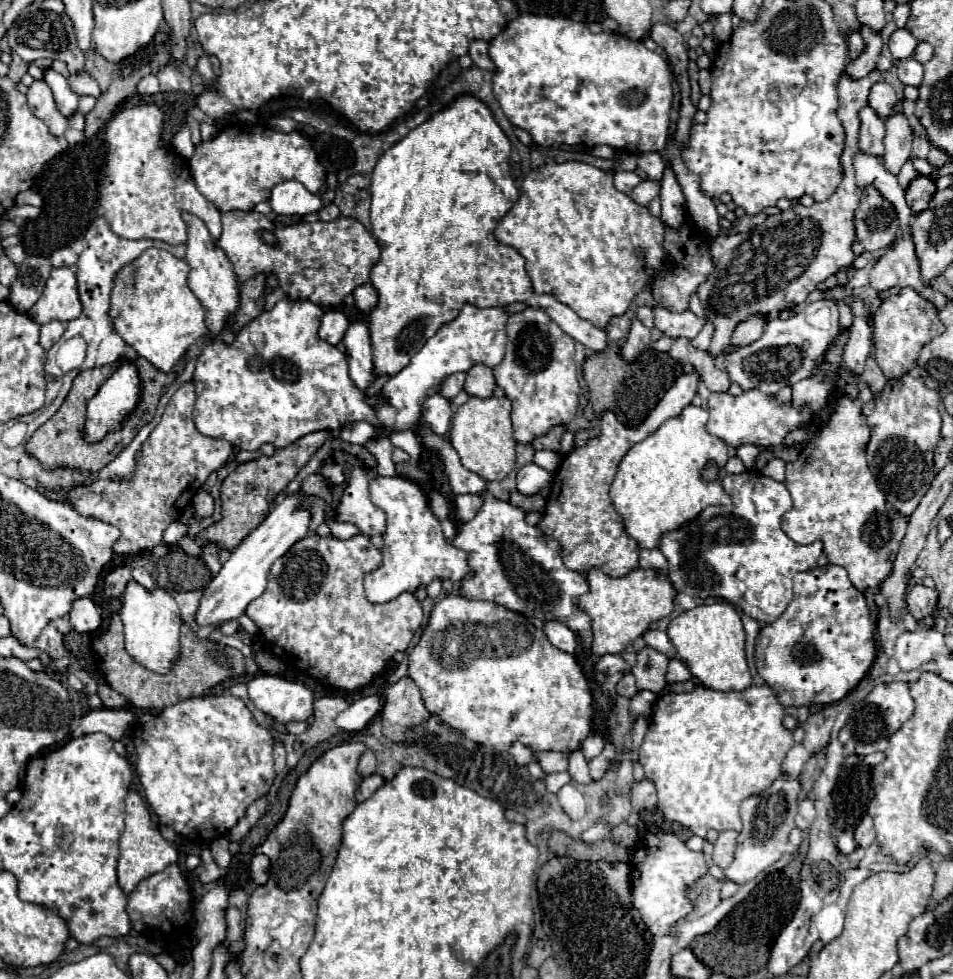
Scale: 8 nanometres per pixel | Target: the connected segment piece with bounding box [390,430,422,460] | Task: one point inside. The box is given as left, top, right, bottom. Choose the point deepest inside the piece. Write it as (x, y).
(407, 441)

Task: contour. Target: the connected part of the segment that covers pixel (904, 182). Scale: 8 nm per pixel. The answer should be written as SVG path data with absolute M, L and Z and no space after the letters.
M908 160L904 166L902 166L902 170L898 172L898 184L906 190L908 188L908 184L914 180L918 176L918 172L914 170L914 166L912 166L912 162Z

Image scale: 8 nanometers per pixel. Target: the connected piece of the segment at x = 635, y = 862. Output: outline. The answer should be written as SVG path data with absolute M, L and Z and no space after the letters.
M644 832L638 848L632 852L630 872L632 872L632 904L640 910L642 920L650 928L654 936L662 936L670 932L670 926L682 920L690 910L692 902L688 902L686 892L688 886L702 874L706 874L708 866L704 862L702 852L692 852L684 846L684 842L674 834L664 832Z

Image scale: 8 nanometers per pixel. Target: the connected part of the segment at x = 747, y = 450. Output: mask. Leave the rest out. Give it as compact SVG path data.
M750 444L740 446L736 456L738 456L738 458L744 462L744 466L750 470L750 468L754 468L754 460L756 460L756 456L758 456L758 448L756 448L756 446L750 446Z

